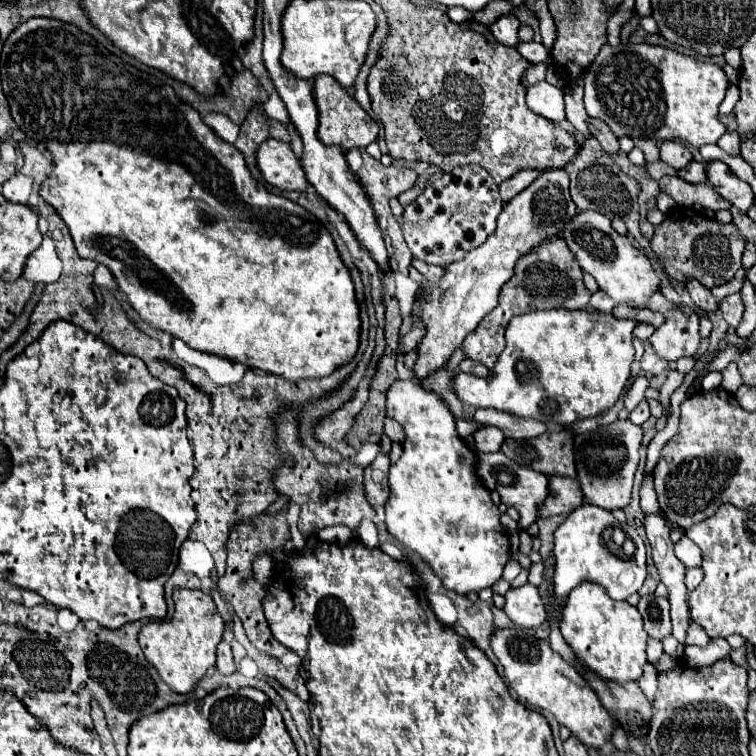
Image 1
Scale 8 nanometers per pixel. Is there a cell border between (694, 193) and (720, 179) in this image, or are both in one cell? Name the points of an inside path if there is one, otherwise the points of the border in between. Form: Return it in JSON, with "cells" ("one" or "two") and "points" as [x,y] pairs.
{"cells":"two","points":[[707,183],[710,183],[713,189],[716,189],[716,192],[725,201],[728,201],[731,206]]}

